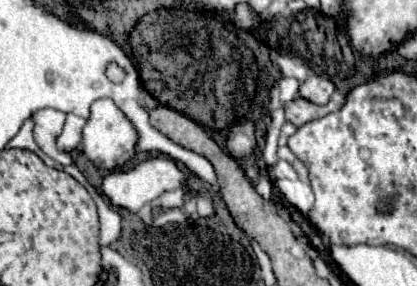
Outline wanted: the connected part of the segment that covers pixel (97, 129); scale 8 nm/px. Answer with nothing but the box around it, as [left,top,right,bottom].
[82,99,138,169]

